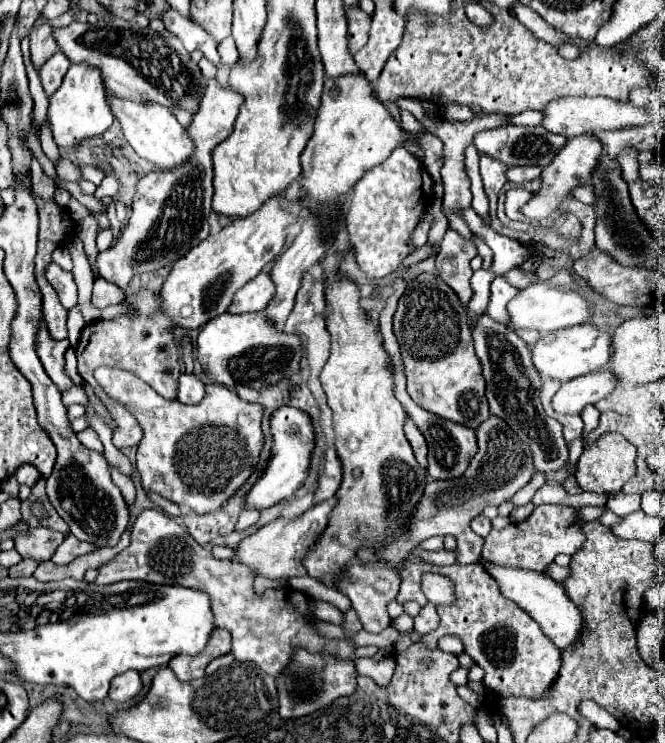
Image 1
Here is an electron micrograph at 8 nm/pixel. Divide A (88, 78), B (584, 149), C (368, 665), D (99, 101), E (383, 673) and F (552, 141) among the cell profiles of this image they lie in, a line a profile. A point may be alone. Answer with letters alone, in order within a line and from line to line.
A D
B
C E
F

